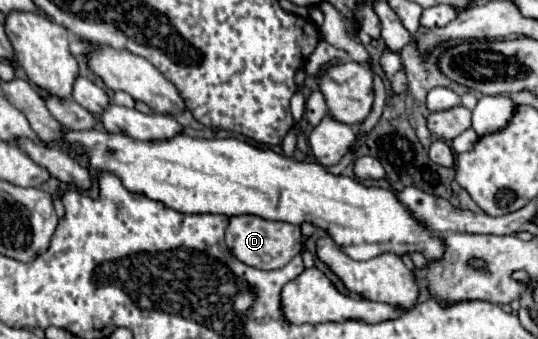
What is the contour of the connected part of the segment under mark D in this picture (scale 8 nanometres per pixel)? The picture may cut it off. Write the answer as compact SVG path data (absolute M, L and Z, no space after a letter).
M231 216L229 226L225 230L225 242L235 258L259 270L283 268L293 256L297 256L303 250L303 238L299 226L263 220L259 216Z

